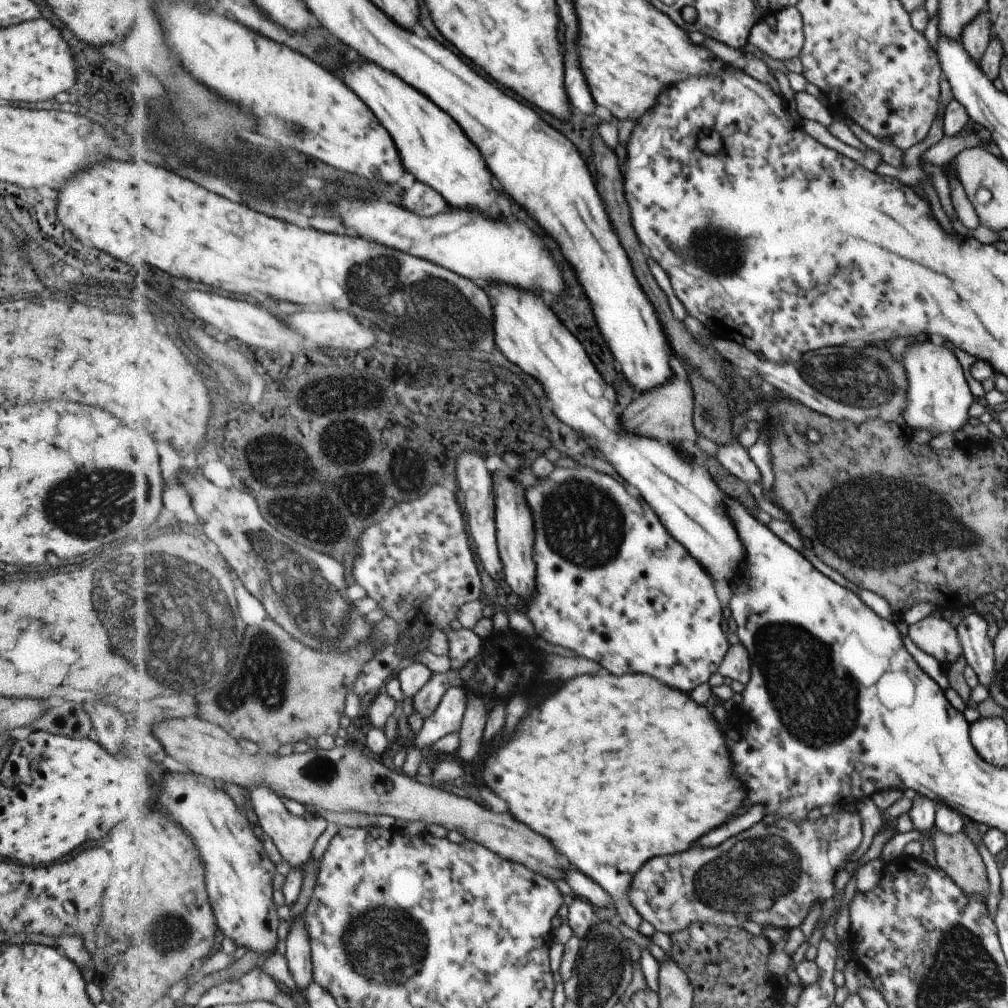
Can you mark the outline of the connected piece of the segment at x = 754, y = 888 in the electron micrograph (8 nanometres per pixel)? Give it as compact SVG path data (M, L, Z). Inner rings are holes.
M839 810L830 815L821 815L821 820L823 824L819 826L819 832L821 832L819 836L821 842L825 842L827 852L813 850L811 820L799 820L795 824L793 820L771 814L767 820L761 820L753 828L729 838L717 848L693 846L681 856L677 854L677 856L655 858L634 878L630 892L632 903L644 920L649 921L656 930L669 936L690 927L693 923L741 927L751 920L751 922L759 922L761 927L777 927L786 930L797 928L815 902L821 904L827 898L833 897L835 872L844 868L849 856L861 842L861 822L857 812L848 813ZM783 902L785 904L789 902L793 912L779 914L777 908Z

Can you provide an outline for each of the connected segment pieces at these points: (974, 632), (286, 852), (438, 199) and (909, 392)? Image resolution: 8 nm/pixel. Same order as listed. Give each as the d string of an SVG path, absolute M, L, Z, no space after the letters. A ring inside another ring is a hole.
M971 613L965 615L956 628L966 664L975 672L979 684L989 690L994 679L994 654L986 633L986 620Z
M265 785L249 789L249 801L255 814L257 814L258 822L265 832L266 836L272 839L276 845L278 852L285 858L285 860L295 869L303 869L307 860L312 856L315 844L319 840L319 836L327 830L329 822L321 816L311 816L307 814L295 815L291 814L285 806L285 802L281 797L273 792Z
M415 182L413 188L405 192L403 206L411 212L419 212L419 216L437 216L443 212L443 208L447 210L447 200L443 206L443 196L437 190L427 184Z
M933 340L913 341L901 349L901 363L906 373L906 407L903 409L903 422L911 430L936 430L941 434L954 434L967 420L967 408L973 396L963 378L961 366L953 352Z

